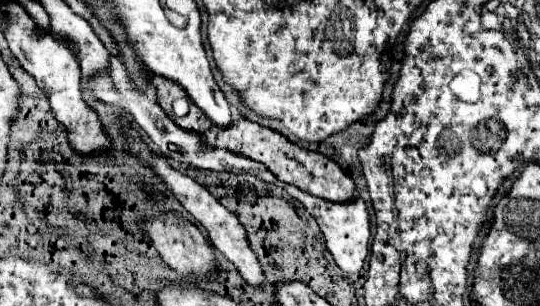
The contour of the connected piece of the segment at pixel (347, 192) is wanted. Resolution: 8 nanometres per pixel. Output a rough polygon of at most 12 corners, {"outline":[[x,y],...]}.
{"outline":[[152,75],[160,107],[210,149],[254,159],[282,183],[332,203],[356,199],[354,181],[322,153],[240,119],[220,129],[172,79]]}

